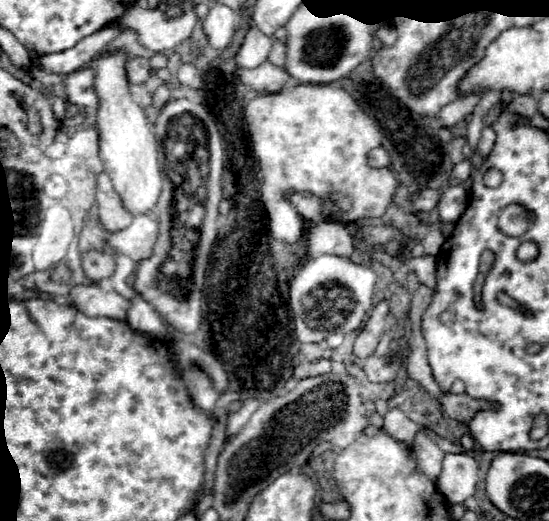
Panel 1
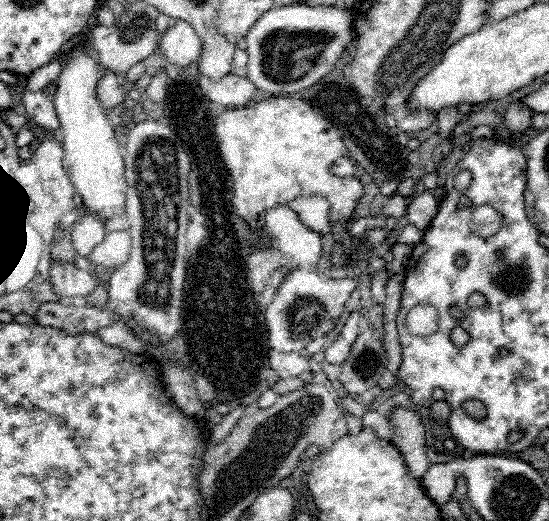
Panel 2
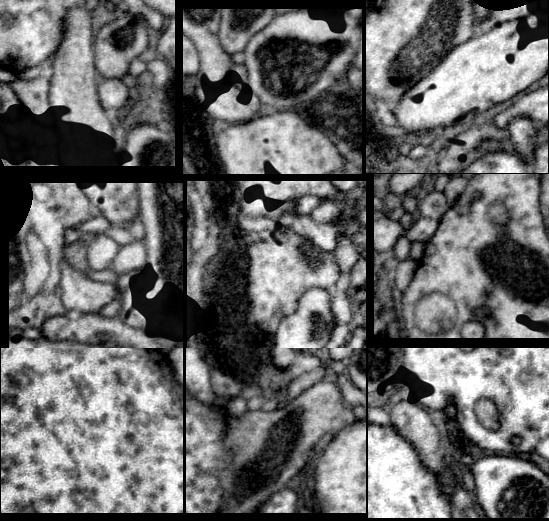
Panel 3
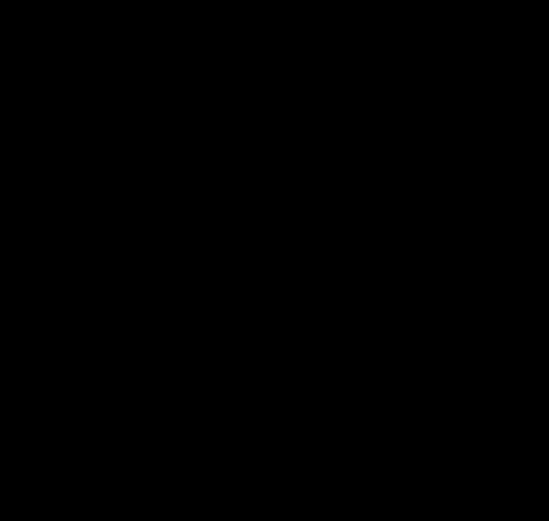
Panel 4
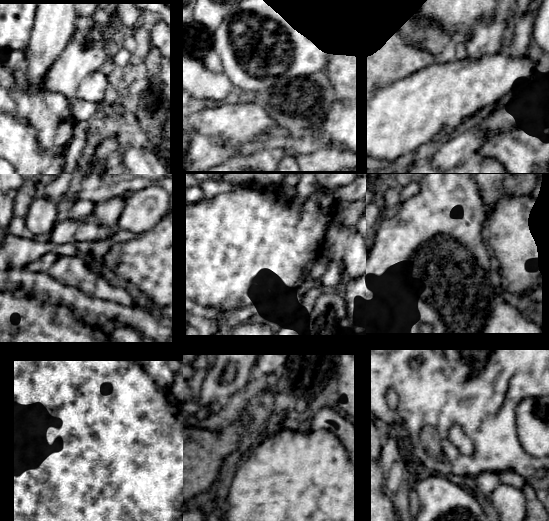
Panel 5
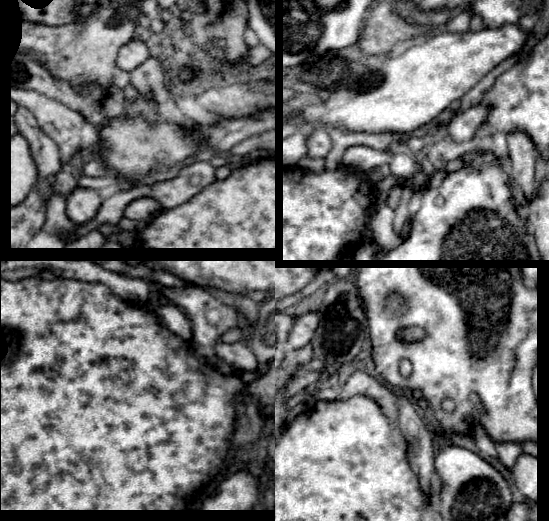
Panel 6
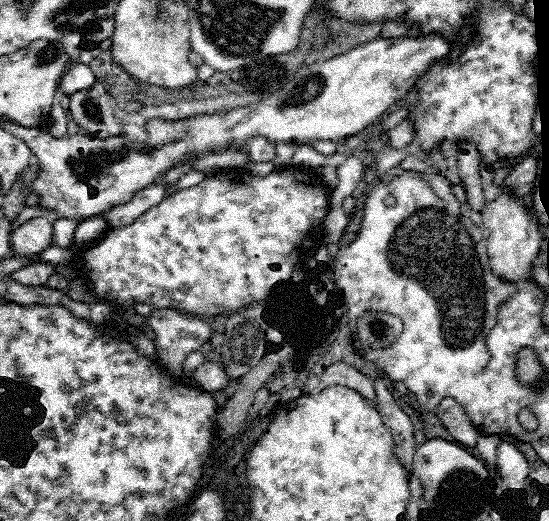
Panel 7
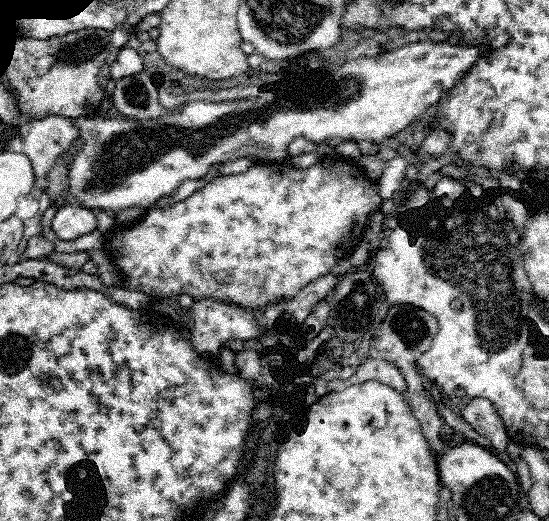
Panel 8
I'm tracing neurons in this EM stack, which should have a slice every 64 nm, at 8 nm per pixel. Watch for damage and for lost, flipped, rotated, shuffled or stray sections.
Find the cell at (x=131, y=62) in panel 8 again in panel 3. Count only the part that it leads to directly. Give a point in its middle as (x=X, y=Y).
(x=112, y=92)

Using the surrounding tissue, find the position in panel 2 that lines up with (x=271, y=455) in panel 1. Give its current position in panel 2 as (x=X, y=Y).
(x=254, y=468)

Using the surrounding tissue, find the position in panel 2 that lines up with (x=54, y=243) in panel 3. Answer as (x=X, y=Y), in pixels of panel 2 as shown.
(x=39, y=227)

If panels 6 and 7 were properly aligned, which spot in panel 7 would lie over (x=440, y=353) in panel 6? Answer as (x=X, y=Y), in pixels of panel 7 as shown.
(x=418, y=345)

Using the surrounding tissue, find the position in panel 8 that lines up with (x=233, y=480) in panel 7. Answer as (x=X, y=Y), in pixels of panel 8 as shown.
(x=262, y=473)

